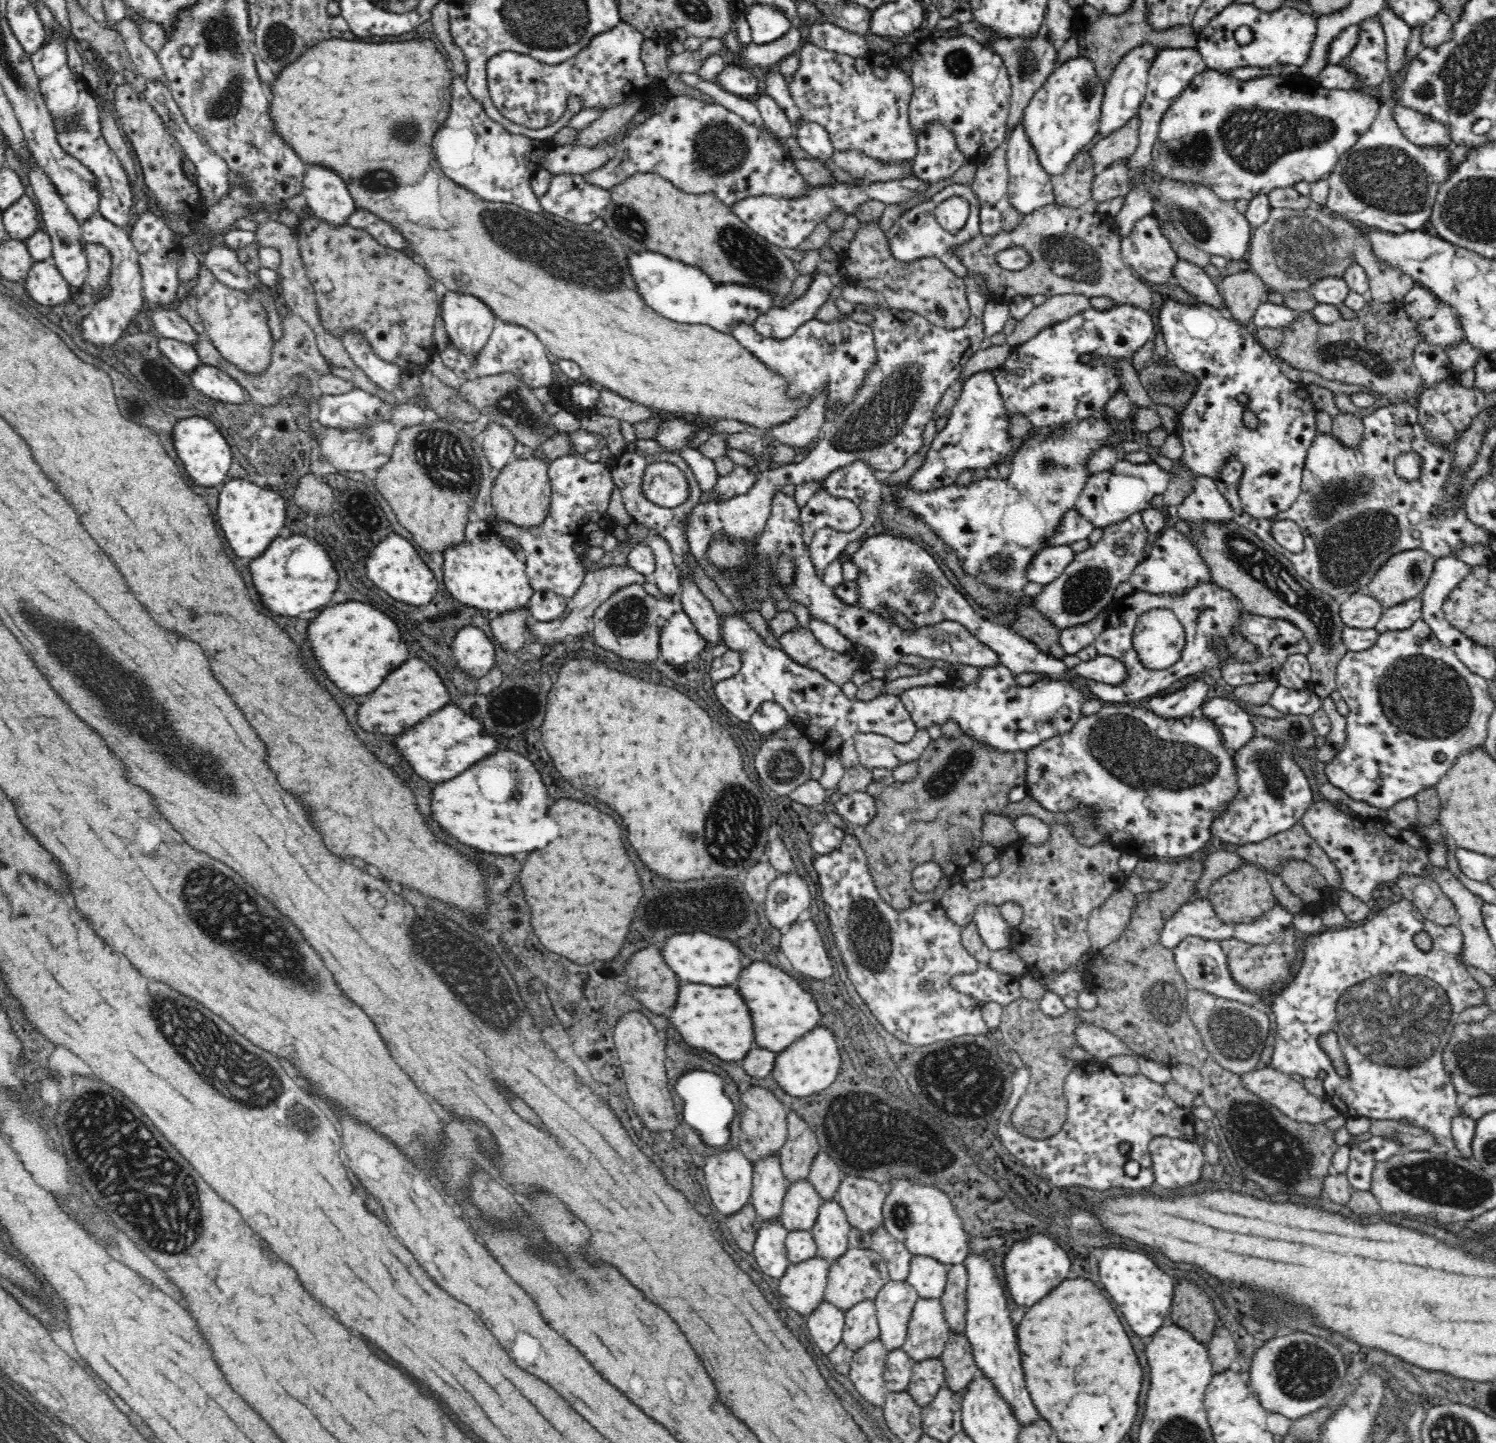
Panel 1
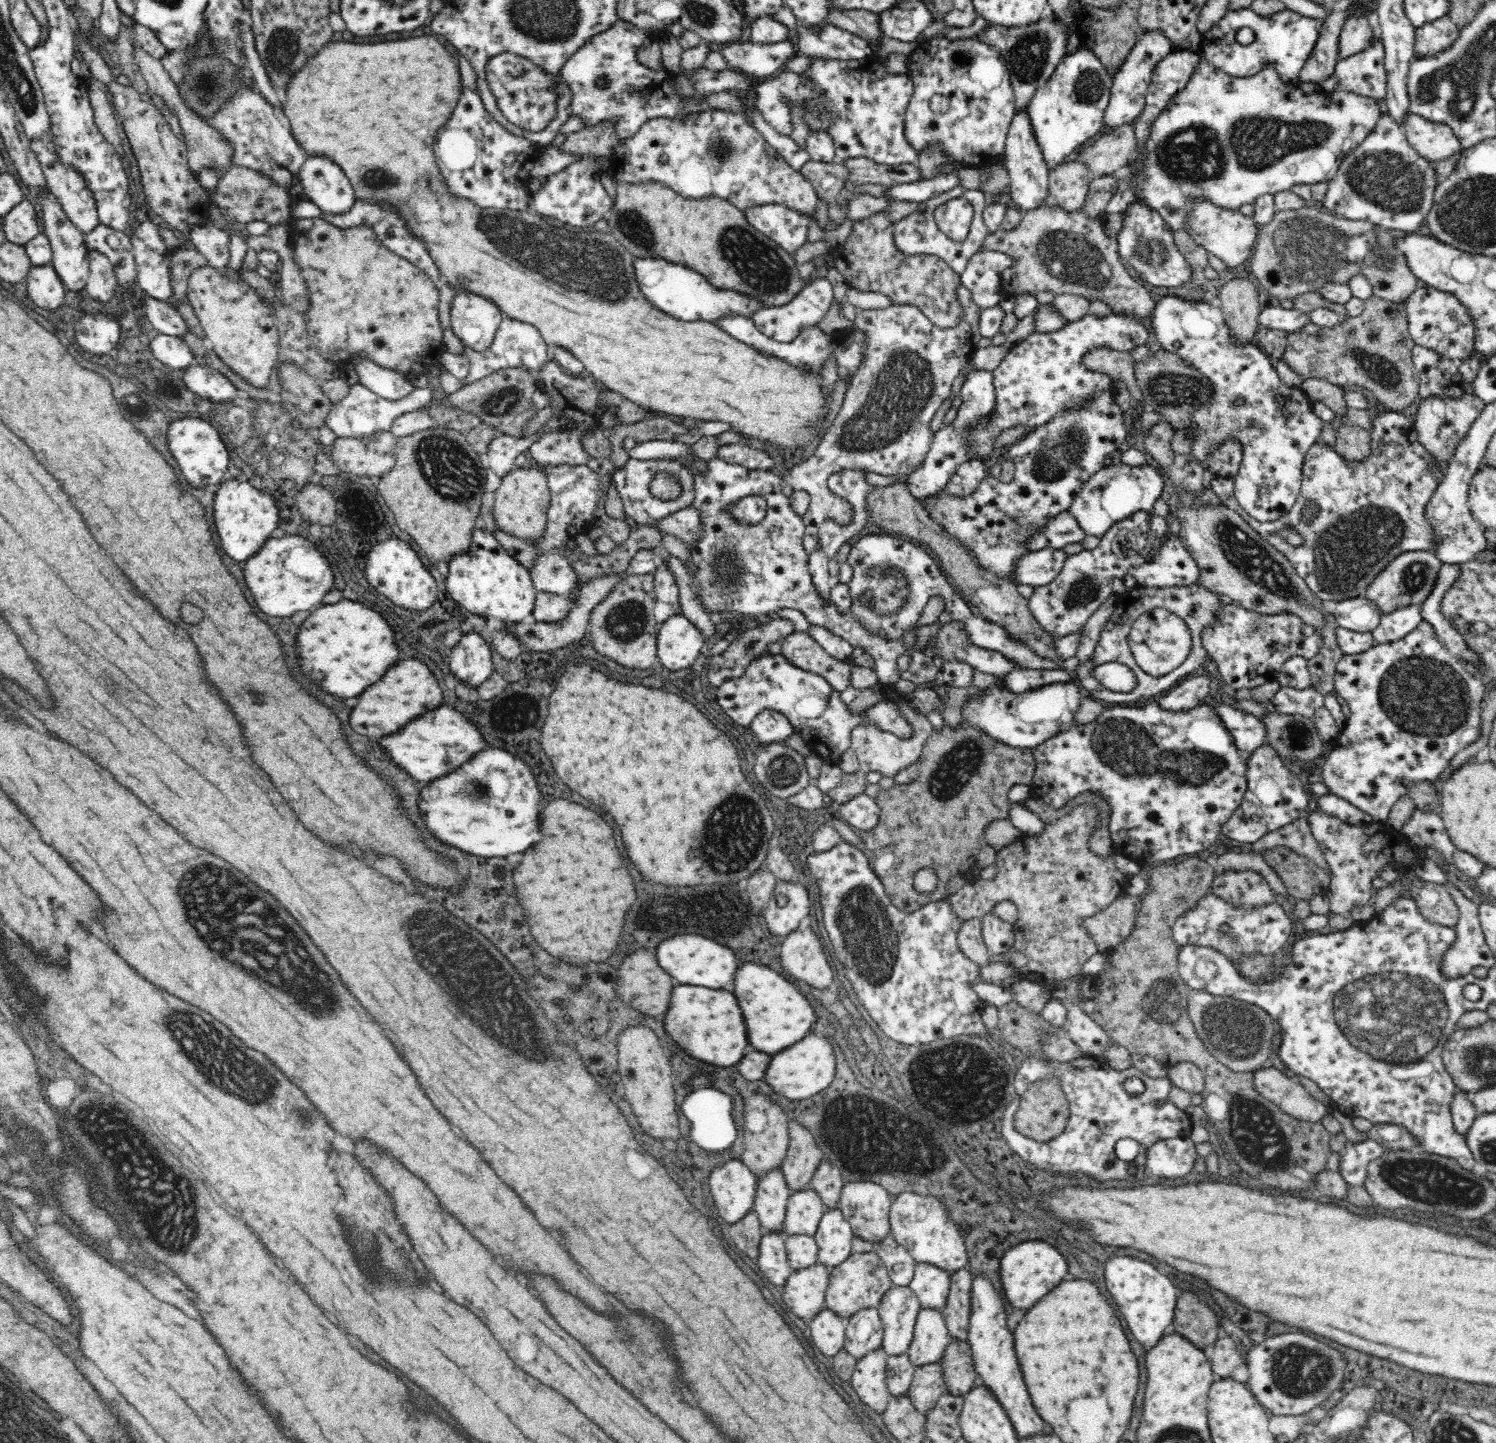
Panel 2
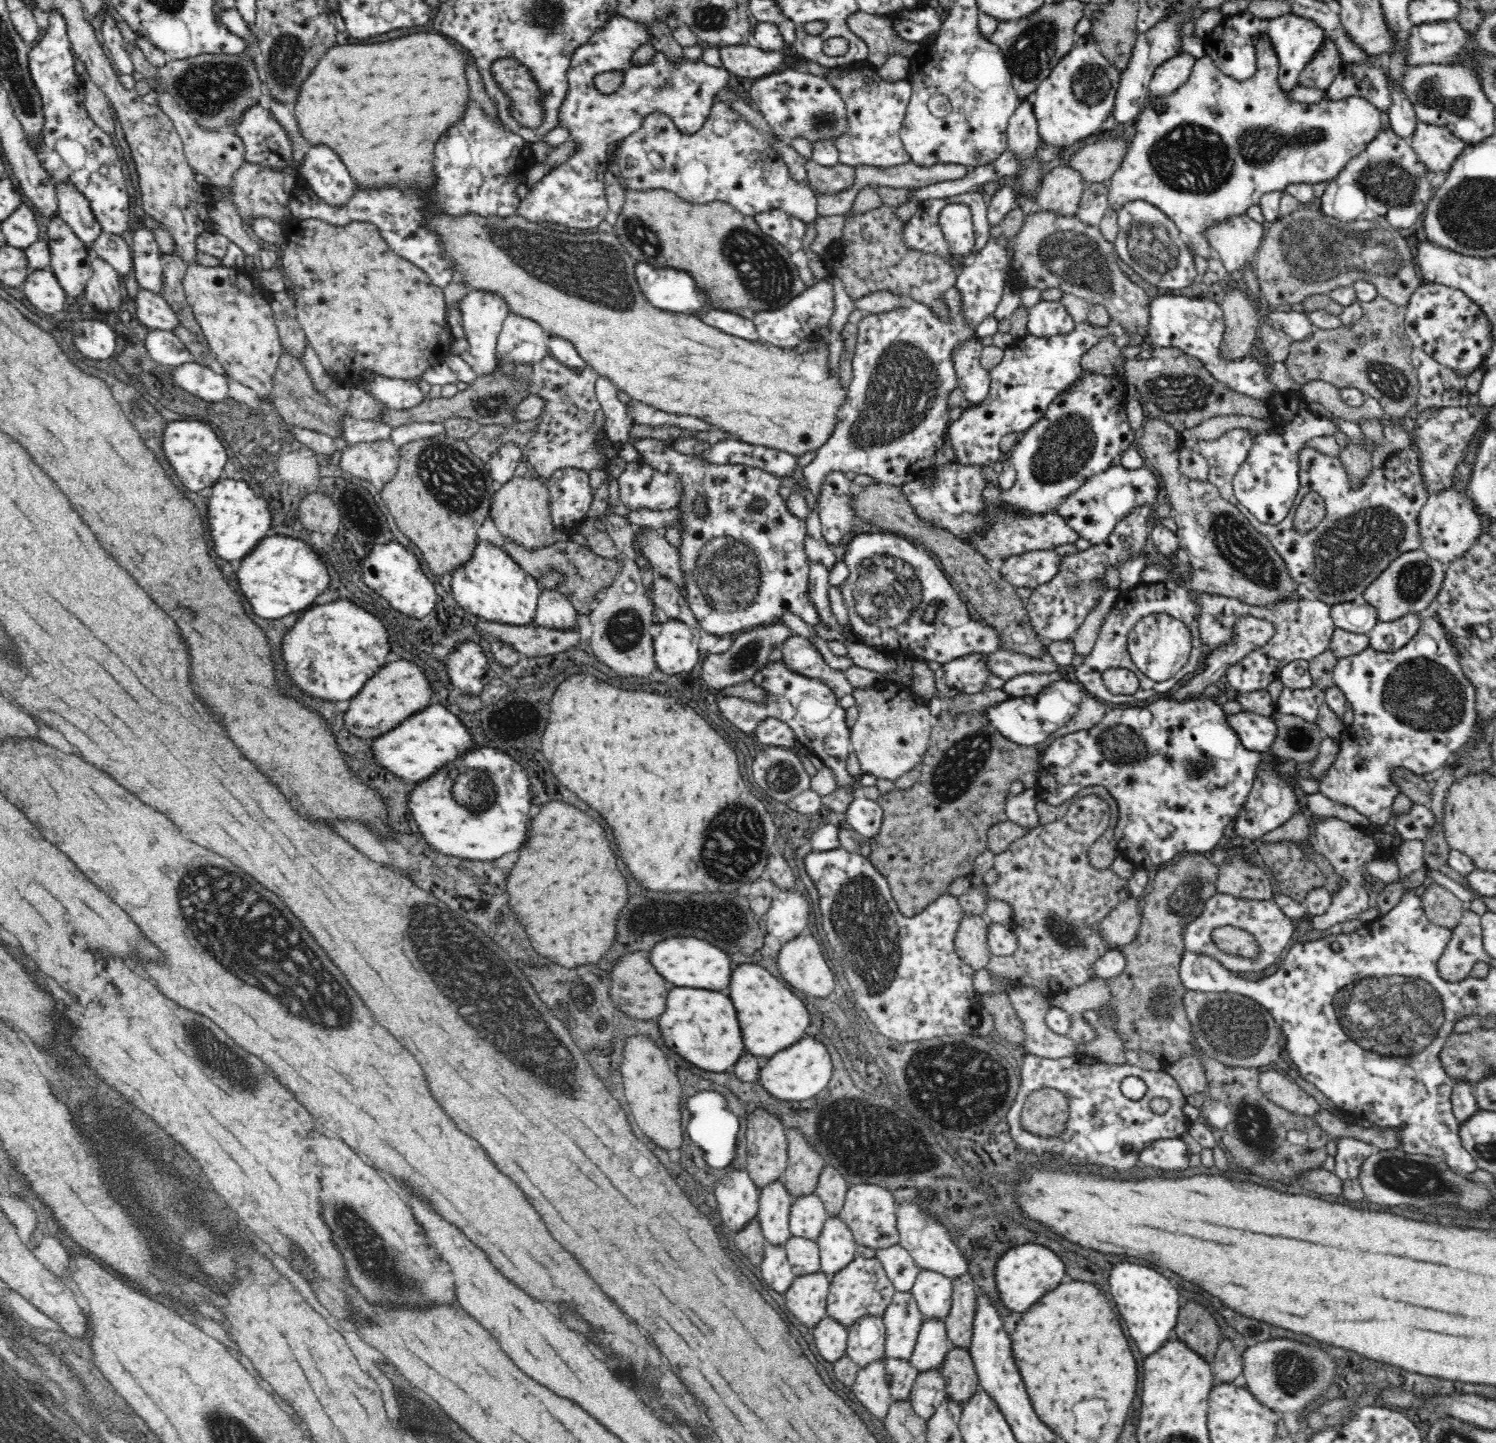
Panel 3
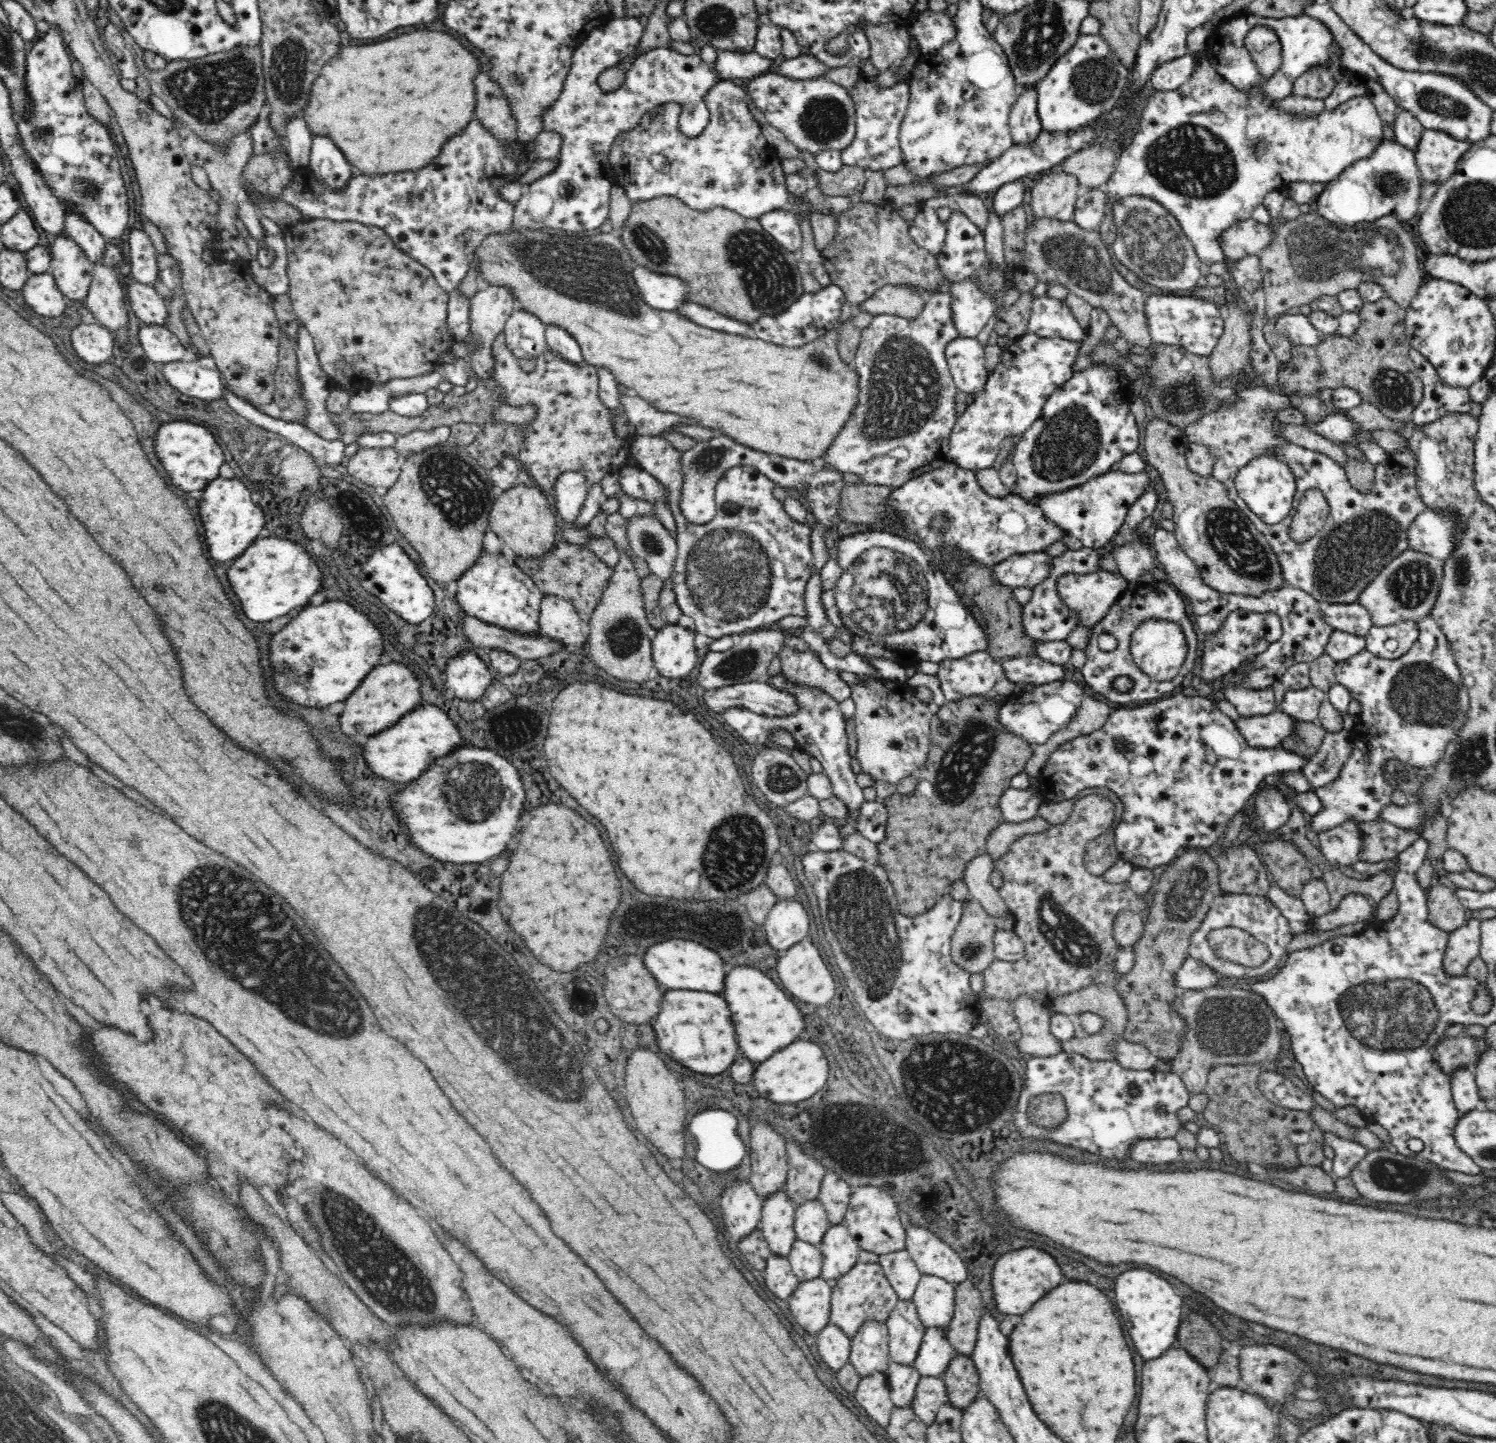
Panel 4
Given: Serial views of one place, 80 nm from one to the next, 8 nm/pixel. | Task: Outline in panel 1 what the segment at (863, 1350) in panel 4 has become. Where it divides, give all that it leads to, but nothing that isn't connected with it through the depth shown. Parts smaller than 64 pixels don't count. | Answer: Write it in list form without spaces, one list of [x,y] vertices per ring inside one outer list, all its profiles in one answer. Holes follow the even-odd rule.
[[[860,1301],[855,1307],[847,1310],[844,1329],[844,1344],[854,1352],[870,1341],[878,1339],[880,1326],[877,1321],[875,1302]]]

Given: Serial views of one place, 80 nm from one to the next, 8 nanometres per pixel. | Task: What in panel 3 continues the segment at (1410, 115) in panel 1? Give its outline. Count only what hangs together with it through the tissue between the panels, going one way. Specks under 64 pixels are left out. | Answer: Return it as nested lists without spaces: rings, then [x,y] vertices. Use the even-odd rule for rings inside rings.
[[[1419,122],[1411,147],[1428,173],[1449,172],[1452,163],[1467,144],[1456,138],[1446,127]]]

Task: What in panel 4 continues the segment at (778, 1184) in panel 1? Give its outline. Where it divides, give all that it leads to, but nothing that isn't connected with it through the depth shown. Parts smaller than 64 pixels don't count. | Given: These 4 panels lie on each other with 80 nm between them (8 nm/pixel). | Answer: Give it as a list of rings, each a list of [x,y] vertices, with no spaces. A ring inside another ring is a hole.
[[[784,1190],[770,1195],[762,1207],[760,1229],[772,1254],[789,1258],[792,1245],[797,1239],[794,1230],[796,1206]]]

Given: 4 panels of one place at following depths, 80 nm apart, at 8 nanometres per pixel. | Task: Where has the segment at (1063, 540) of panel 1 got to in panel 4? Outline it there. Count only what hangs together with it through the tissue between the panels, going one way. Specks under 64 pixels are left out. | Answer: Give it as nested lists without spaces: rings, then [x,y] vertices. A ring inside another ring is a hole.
[[[951,460],[931,473],[917,476],[901,484],[900,488],[893,489],[886,500],[886,518],[875,526],[884,526],[890,531],[914,537],[929,552],[938,550],[944,568],[951,572],[961,586],[964,582],[961,580],[961,572],[966,565],[993,567],[1014,554],[1043,551],[1067,534],[1058,525],[1048,522],[1040,508],[1018,495],[1008,494],[1002,498],[988,496],[976,481],[975,471],[964,470]]]

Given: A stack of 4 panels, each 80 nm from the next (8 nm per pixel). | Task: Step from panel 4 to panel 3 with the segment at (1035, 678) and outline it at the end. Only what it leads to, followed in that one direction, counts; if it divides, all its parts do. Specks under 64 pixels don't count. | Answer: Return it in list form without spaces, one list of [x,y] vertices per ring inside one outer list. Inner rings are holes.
[[[997,649],[987,656],[989,669],[996,676],[1010,680],[1022,673],[1059,673],[1056,664],[1046,652],[1040,658],[1034,658],[1022,653],[1011,653]]]

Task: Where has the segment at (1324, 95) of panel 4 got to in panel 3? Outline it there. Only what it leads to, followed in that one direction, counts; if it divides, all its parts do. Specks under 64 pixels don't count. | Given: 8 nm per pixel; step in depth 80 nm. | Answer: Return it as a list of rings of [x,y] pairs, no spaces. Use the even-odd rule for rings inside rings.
[[[1326,36],[1320,52],[1316,53],[1316,56],[1299,74],[1296,87],[1308,87],[1326,91],[1334,82],[1341,66],[1342,62],[1338,51],[1336,51],[1336,45],[1334,45],[1332,39]]]

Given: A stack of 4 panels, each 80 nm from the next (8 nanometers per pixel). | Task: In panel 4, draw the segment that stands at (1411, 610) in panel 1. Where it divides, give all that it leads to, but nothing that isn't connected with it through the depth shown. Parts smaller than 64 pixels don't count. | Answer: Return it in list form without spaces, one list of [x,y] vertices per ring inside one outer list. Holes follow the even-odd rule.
[[[1413,620],[1385,627],[1372,625],[1364,637],[1364,649],[1379,659],[1396,660],[1412,648],[1418,636],[1418,625]]]

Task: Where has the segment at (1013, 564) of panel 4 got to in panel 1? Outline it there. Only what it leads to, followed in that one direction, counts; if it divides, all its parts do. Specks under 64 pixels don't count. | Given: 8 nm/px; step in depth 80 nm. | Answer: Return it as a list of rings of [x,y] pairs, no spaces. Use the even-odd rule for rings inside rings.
[[[1070,545],[1044,547],[1032,556],[1026,566],[1026,579],[1042,586],[1056,580],[1074,558]]]

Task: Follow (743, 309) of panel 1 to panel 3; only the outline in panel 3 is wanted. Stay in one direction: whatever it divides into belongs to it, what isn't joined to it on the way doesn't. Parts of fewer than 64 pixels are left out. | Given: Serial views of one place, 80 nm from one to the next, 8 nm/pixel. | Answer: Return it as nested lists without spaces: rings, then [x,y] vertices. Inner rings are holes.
[[[637,261],[635,277],[652,307],[688,315],[712,308],[704,293],[696,287],[696,281],[680,269],[652,267]]]

